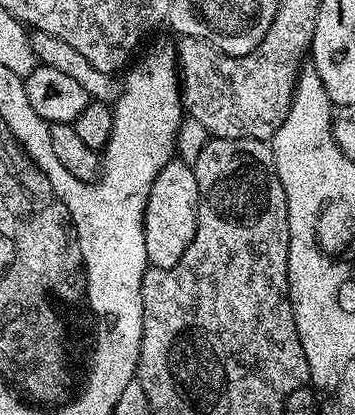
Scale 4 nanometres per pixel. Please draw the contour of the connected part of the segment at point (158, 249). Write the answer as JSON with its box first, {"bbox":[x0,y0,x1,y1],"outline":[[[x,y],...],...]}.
{"bbox":[143,160,199,270],"outline":[[[173,160],[157,172],[153,188],[149,188],[149,200],[145,204],[143,227],[145,228],[145,252],[147,261],[154,269],[168,270],[185,256],[185,248],[197,232],[199,193],[194,166]]]}

